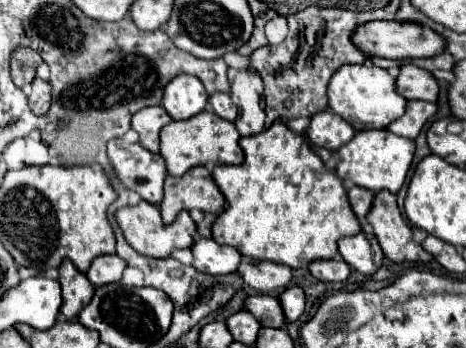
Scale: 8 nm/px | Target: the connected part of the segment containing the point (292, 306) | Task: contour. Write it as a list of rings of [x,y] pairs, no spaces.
[[[292,286],[292,288],[284,290],[280,294],[280,304],[282,304],[282,310],[284,310],[288,322],[294,322],[304,312],[304,304],[306,304],[304,290],[300,286]]]

